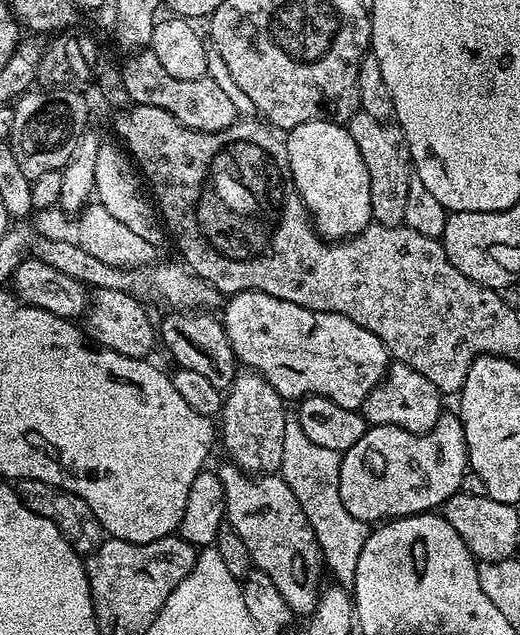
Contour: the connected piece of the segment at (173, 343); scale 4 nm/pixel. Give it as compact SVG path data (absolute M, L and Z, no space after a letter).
M171 310L166 313L163 325L160 323L157 328L161 337L161 344L167 347L167 352L176 361L178 367L185 370L194 370L202 374L208 382L213 382L221 390L230 388L235 380L237 361L235 351L227 337L227 331L223 328L222 319L213 317L211 314L188 314L178 310Z

